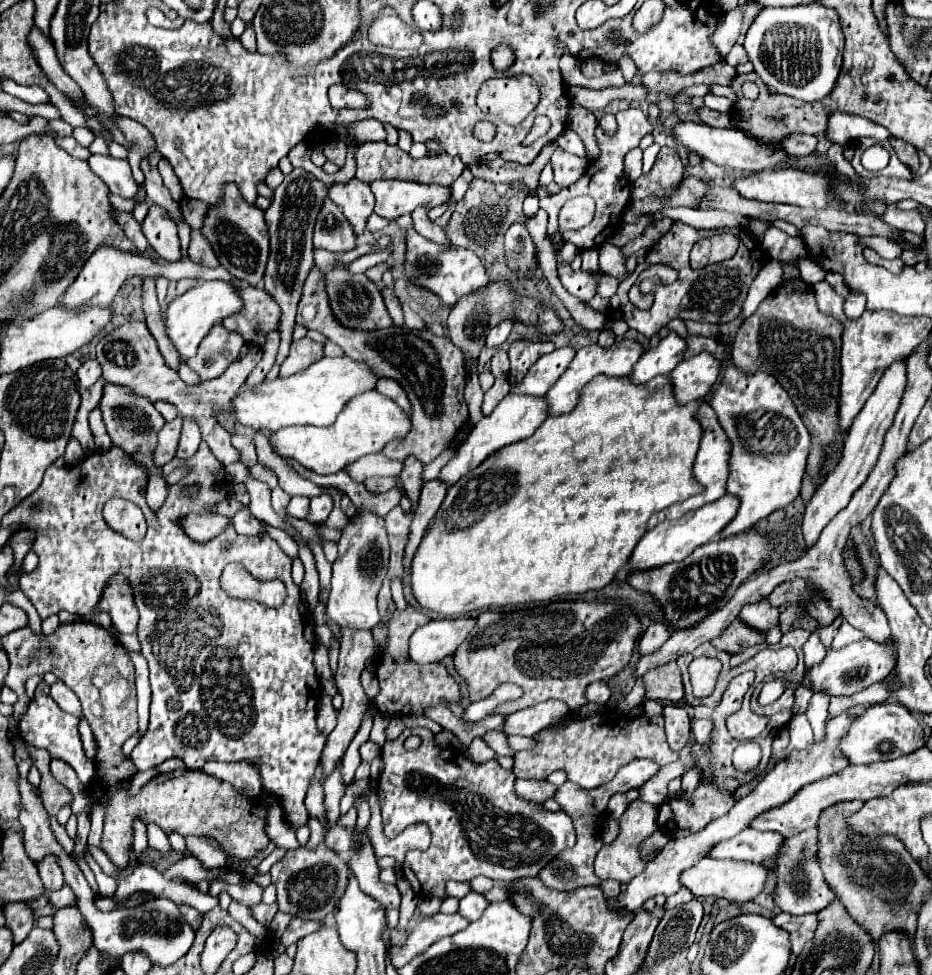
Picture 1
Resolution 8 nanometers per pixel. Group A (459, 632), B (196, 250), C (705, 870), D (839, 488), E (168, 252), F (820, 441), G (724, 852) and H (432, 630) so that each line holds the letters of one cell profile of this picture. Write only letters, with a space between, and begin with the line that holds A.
A H
B
C
D
E
F
G

